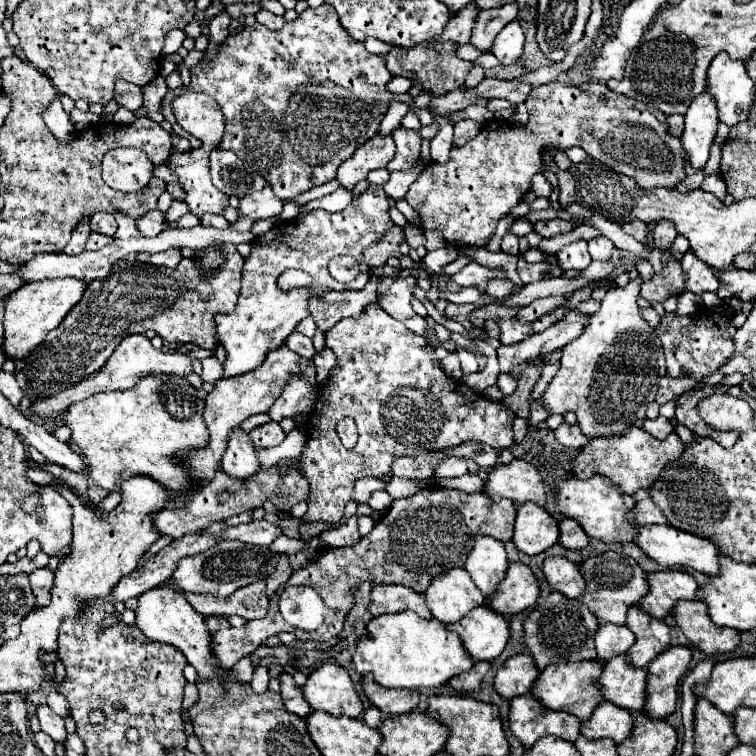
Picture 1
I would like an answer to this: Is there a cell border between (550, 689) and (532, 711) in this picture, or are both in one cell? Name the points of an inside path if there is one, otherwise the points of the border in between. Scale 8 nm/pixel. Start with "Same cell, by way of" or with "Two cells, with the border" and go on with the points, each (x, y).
Two cells, with the border (531, 693), (547, 709), (569, 712), (574, 714), (576, 718), (579, 718), (581, 722)

